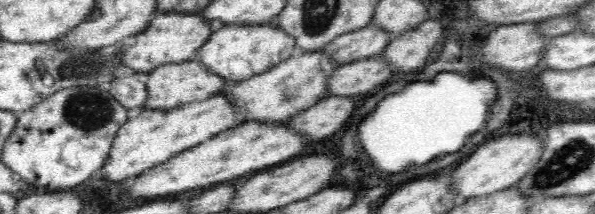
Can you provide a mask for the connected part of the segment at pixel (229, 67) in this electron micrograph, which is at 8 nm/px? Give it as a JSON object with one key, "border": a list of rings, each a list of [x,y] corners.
{"border":[[[271,24],[248,28],[225,25],[213,29],[207,42],[202,43],[194,56],[194,60],[205,69],[205,72],[232,83],[263,74],[296,53],[293,40],[279,29],[273,28]]]}

